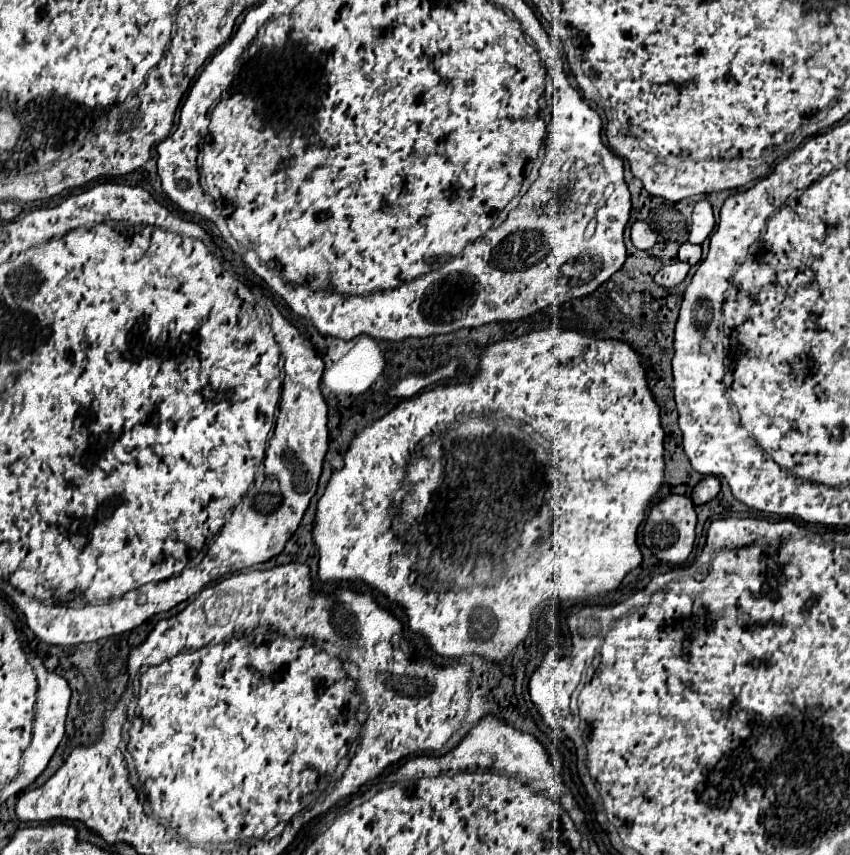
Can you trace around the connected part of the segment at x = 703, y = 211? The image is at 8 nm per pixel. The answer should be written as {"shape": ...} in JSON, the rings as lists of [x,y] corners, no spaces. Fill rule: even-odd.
{"shape":[[[702,199],[696,203],[694,213],[692,213],[692,229],[690,229],[690,243],[700,245],[714,229],[714,213],[712,205]]]}

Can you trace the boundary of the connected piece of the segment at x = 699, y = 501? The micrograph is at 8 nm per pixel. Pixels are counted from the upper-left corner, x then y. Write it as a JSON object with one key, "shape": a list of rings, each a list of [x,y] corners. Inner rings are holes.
{"shape":[[[704,477],[692,491],[692,501],[696,505],[704,505],[708,501],[712,501],[720,491],[720,481],[716,477]]]}

